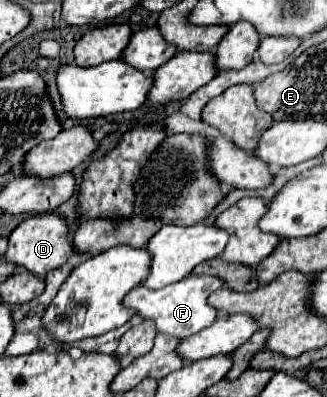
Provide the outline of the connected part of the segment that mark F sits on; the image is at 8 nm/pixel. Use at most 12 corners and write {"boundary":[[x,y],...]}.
{"boundary":[[191,274],[159,290],[133,288],[125,306],[157,330],[189,338],[211,326],[219,276]]}

